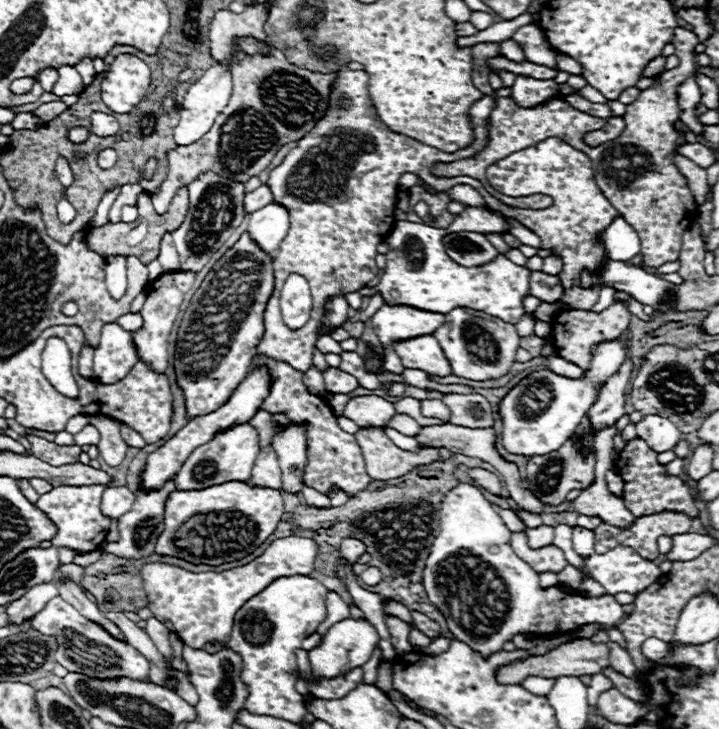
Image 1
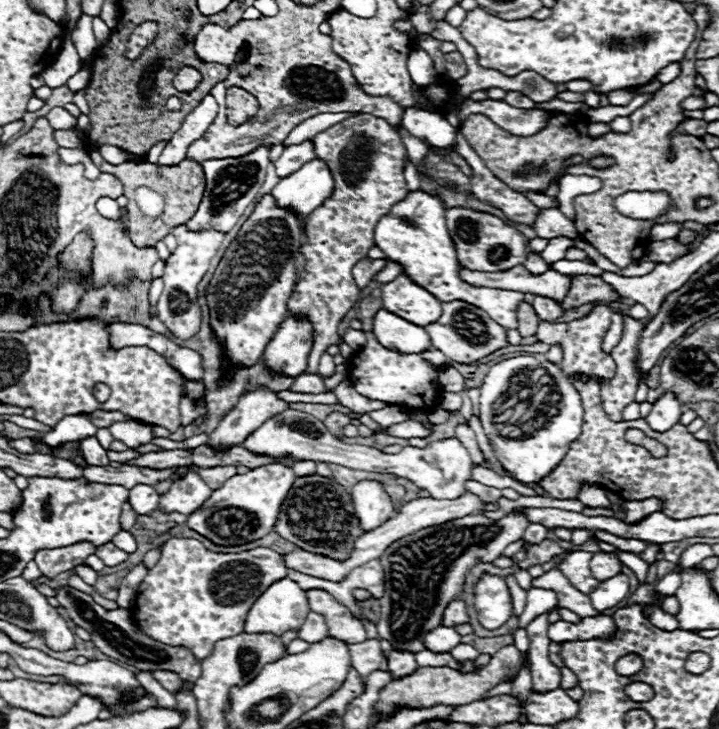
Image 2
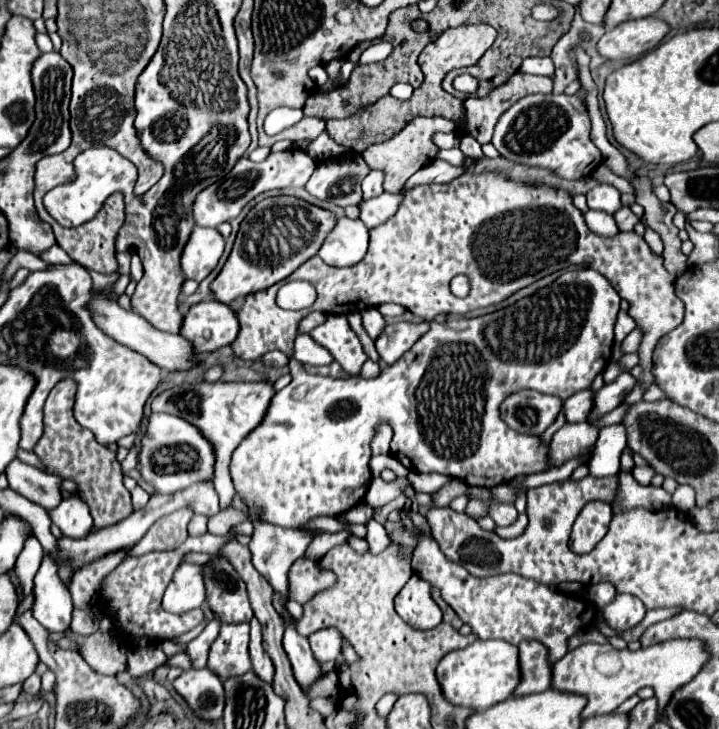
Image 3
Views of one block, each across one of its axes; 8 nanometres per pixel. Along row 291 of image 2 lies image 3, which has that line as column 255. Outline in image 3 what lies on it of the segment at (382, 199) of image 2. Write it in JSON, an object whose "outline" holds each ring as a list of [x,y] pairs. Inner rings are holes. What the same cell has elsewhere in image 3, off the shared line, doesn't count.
{"outline":[[[464,174],[452,184],[428,184],[412,188],[398,212],[384,224],[370,230],[370,246],[366,256],[350,266],[350,268],[332,268],[326,266],[318,256],[304,262],[300,272],[288,276],[288,280],[308,280],[318,290],[318,300],[312,308],[306,310],[282,310],[276,304],[276,292],[282,284],[274,284],[264,292],[256,292],[246,298],[246,302],[238,310],[240,330],[236,340],[230,344],[232,352],[242,360],[258,360],[262,354],[270,350],[280,350],[288,358],[294,354],[294,338],[298,332],[298,324],[304,316],[318,310],[324,314],[350,314],[360,312],[370,306],[380,306],[384,302],[394,302],[410,310],[412,314],[424,318],[426,322],[434,320],[436,314],[466,314],[476,308],[486,308],[492,304],[500,304],[520,288],[530,286],[532,282],[568,268],[568,264],[586,264],[606,276],[616,292],[630,302],[630,316],[644,330],[644,338],[640,344],[640,362],[644,364],[644,388],[652,384],[650,360],[656,342],[676,328],[684,316],[684,304],[674,292],[674,280],[670,272],[662,266],[662,258],[654,256],[644,242],[644,238],[636,236],[636,232],[620,232],[614,238],[602,238],[588,230],[584,216],[578,208],[574,208],[572,198],[564,190],[540,188],[530,184],[512,182],[500,174]],[[458,274],[470,278],[470,294],[466,298],[452,298],[450,280]]]}

